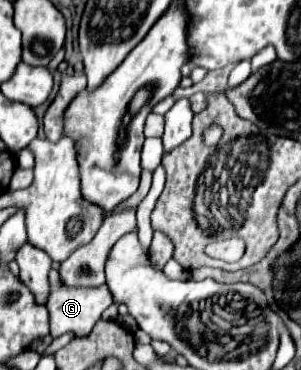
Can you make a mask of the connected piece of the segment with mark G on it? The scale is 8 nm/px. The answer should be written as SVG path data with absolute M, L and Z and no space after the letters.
M57 270L49 272L49 282L51 282L51 296L49 296L47 308L49 308L49 334L51 334L51 338L63 336L67 332L71 332L73 338L89 336L89 330L93 330L93 324L97 324L101 314L113 304L111 292L107 290L105 284L99 288L65 288L59 282Z

